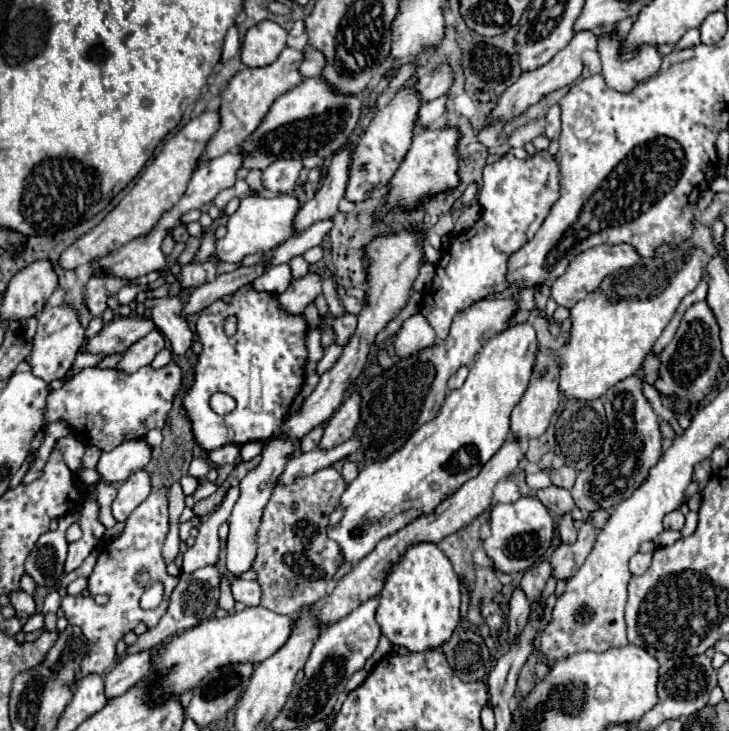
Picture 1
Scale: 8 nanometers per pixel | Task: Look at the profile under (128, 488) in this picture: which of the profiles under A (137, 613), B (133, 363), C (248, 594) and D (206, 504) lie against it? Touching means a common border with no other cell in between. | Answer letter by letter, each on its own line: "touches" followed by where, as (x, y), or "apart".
A: touches (139, 504)
B: apart
C: apart
D: apart

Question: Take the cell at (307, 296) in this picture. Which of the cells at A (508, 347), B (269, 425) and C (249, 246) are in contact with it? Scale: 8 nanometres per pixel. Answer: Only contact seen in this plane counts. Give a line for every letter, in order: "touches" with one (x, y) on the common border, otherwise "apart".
A: apart
B: touches (286, 309)
C: apart

